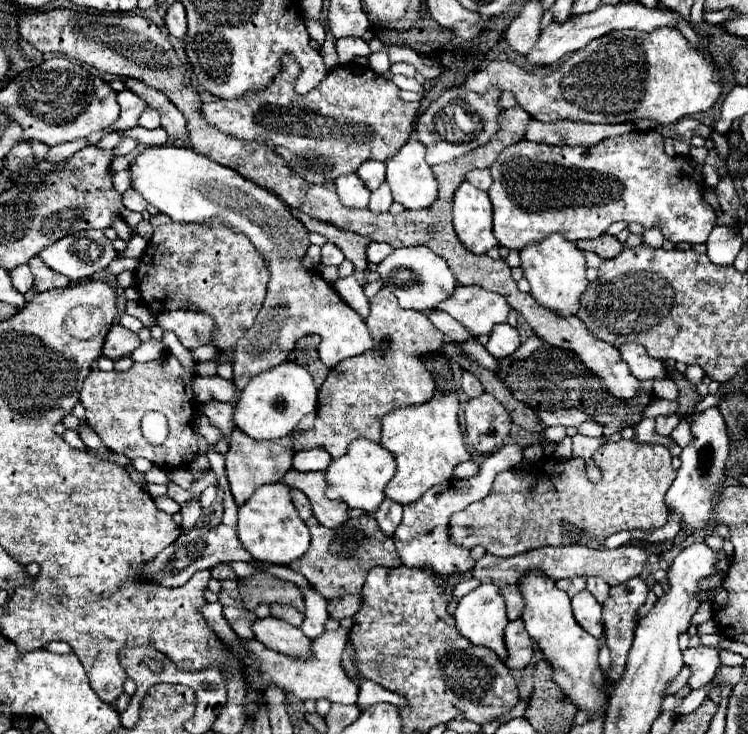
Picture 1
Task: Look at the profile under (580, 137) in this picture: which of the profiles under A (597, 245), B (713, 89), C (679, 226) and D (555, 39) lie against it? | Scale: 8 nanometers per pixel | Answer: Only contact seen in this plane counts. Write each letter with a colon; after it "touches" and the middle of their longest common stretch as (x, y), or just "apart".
A: apart
B: touches (579, 121)
C: touches (577, 145)
D: apart

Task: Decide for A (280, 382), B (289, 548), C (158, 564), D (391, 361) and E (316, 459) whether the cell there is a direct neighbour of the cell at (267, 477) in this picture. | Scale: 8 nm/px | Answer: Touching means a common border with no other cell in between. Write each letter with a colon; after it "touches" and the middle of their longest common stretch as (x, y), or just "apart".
A: touches (260, 440)
B: touches (257, 489)
C: touches (228, 481)
D: touches (291, 443)
E: touches (291, 460)

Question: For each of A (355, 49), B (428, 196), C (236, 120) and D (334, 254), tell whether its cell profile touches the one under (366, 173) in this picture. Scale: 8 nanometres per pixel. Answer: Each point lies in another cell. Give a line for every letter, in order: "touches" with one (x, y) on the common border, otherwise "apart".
A: apart
B: touches (385, 172)
C: touches (369, 160)
D: apart

